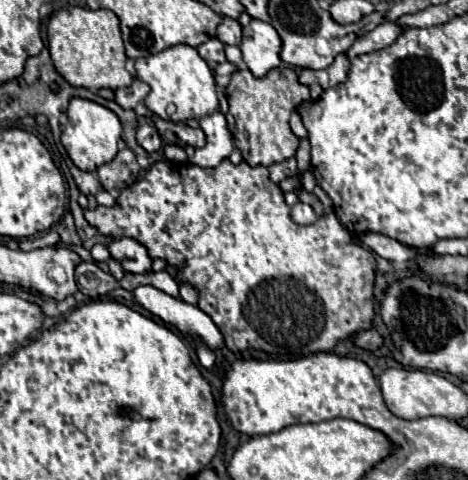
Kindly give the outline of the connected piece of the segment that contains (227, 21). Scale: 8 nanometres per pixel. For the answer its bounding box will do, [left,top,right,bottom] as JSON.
[217,17,241,45]

